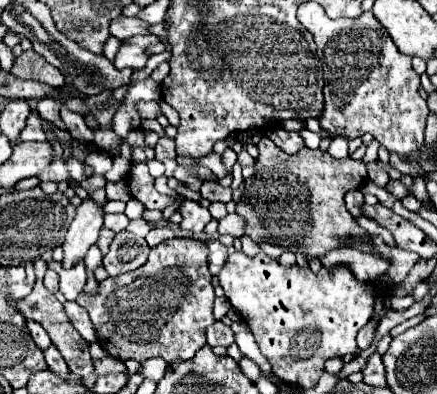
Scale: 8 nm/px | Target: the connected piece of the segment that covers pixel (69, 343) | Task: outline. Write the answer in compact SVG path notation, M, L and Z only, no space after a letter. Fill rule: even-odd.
M35 258L35 260L33 260L33 264L35 264L35 274L37 274L35 288L33 288L33 292L31 292L25 300L17 302L17 306L23 310L23 314L25 314L27 318L31 318L31 320L39 322L39 324L47 330L47 334L49 334L49 338L51 338L53 346L61 352L61 356L65 358L65 362L67 362L67 366L69 366L69 370L71 370L73 374L77 374L77 376L89 376L89 374L93 372L93 360L91 360L89 350L87 350L87 346L89 346L89 344L87 344L87 342L83 342L81 334L75 330L75 326L73 326L73 324L71 324L71 320L67 318L63 304L55 298L55 294L51 294L51 292L43 286L43 276L45 276L47 264L45 264L41 258Z

